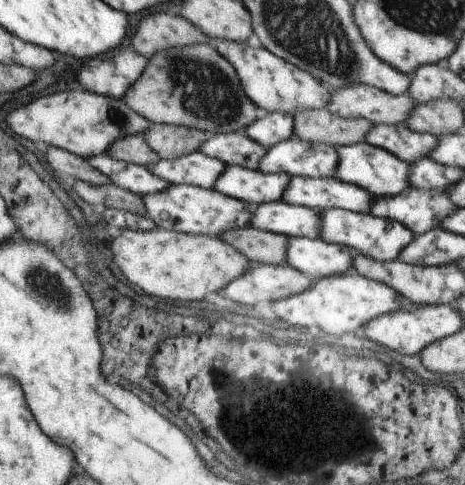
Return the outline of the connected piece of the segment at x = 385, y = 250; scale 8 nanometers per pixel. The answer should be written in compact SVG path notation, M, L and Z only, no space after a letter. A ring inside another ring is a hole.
M342 208L326 209L320 212L320 238L333 244L345 245L355 253L375 258L376 261L396 261L408 243L412 243L414 233L403 222L376 217L373 214L358 213Z

